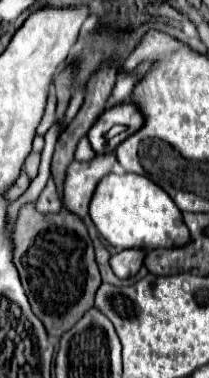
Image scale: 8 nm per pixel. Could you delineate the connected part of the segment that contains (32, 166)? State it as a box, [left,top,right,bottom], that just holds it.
[25,152,41,180]

